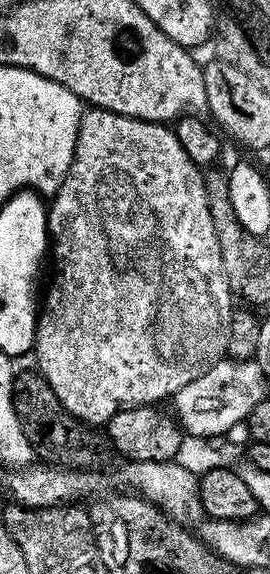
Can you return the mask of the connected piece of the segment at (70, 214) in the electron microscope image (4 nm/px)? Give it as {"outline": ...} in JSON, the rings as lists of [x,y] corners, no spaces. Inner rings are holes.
{"outline":[[[91,107],[83,111],[78,127],[74,161],[70,164],[64,182],[48,204],[46,227],[50,229],[48,252],[54,256],[54,277],[50,289],[41,297],[36,338],[32,356],[38,359],[37,371],[41,373],[56,398],[76,419],[91,426],[105,425],[121,408],[154,406],[158,400],[169,401],[188,382],[196,382],[200,374],[212,370],[216,362],[227,355],[229,323],[236,309],[236,300],[224,274],[224,262],[220,262],[220,242],[216,242],[216,229],[212,227],[212,214],[208,214],[208,194],[203,173],[184,154],[176,134],[165,123],[153,120],[137,120],[121,116],[103,108]]]}

